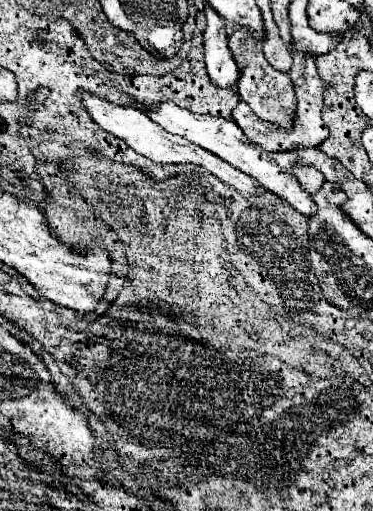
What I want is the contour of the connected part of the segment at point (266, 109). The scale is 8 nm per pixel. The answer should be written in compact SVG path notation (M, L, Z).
M236 27L234 33L228 39L228 45L232 49L232 55L238 63L240 77L238 77L238 93L242 101L250 105L250 109L260 117L274 125L280 125L284 129L290 127L294 111L296 111L296 97L294 97L294 85L290 81L290 75L284 71L276 71L264 57L262 51L262 37L252 33L250 29Z

